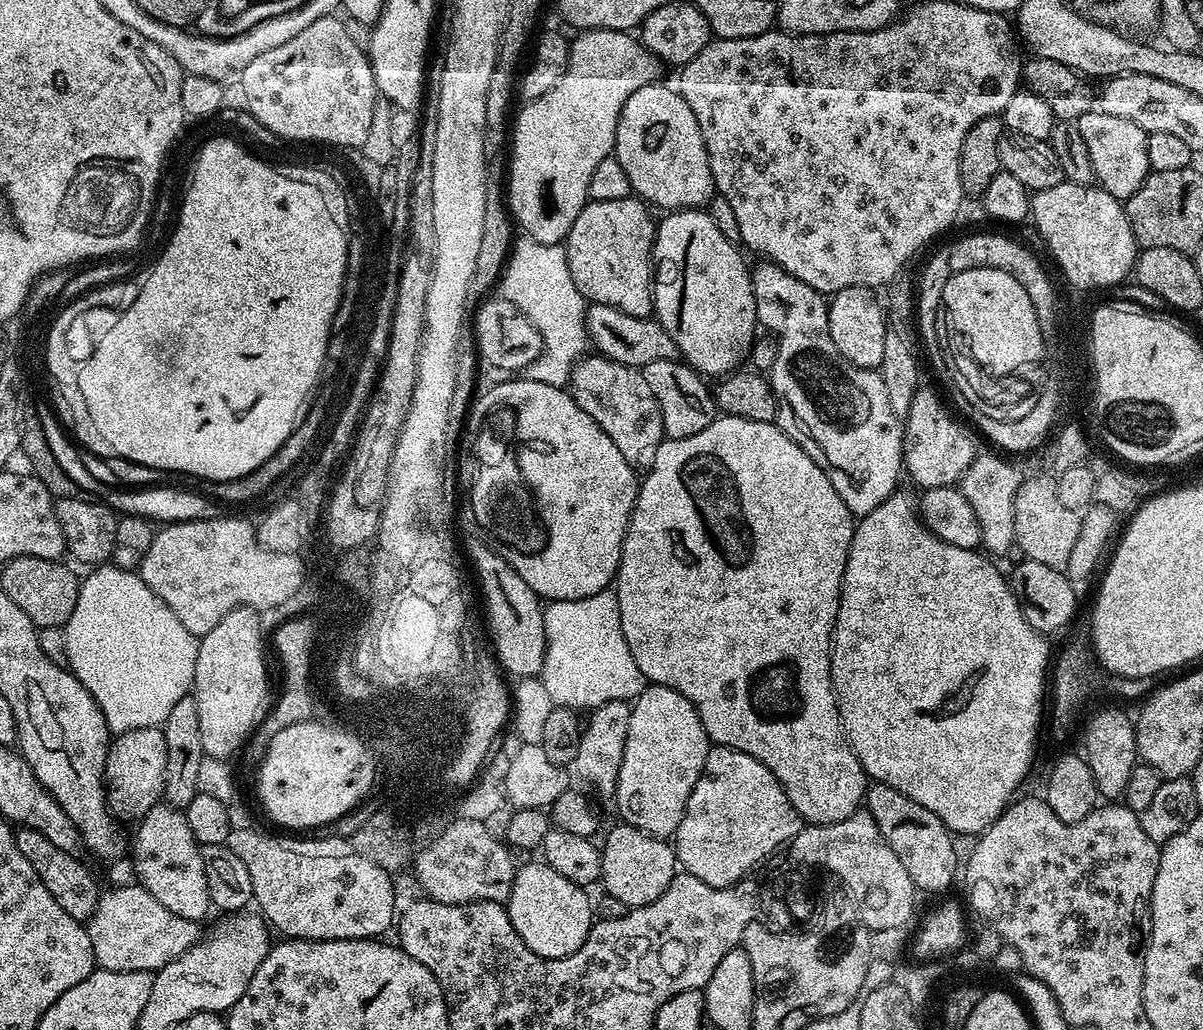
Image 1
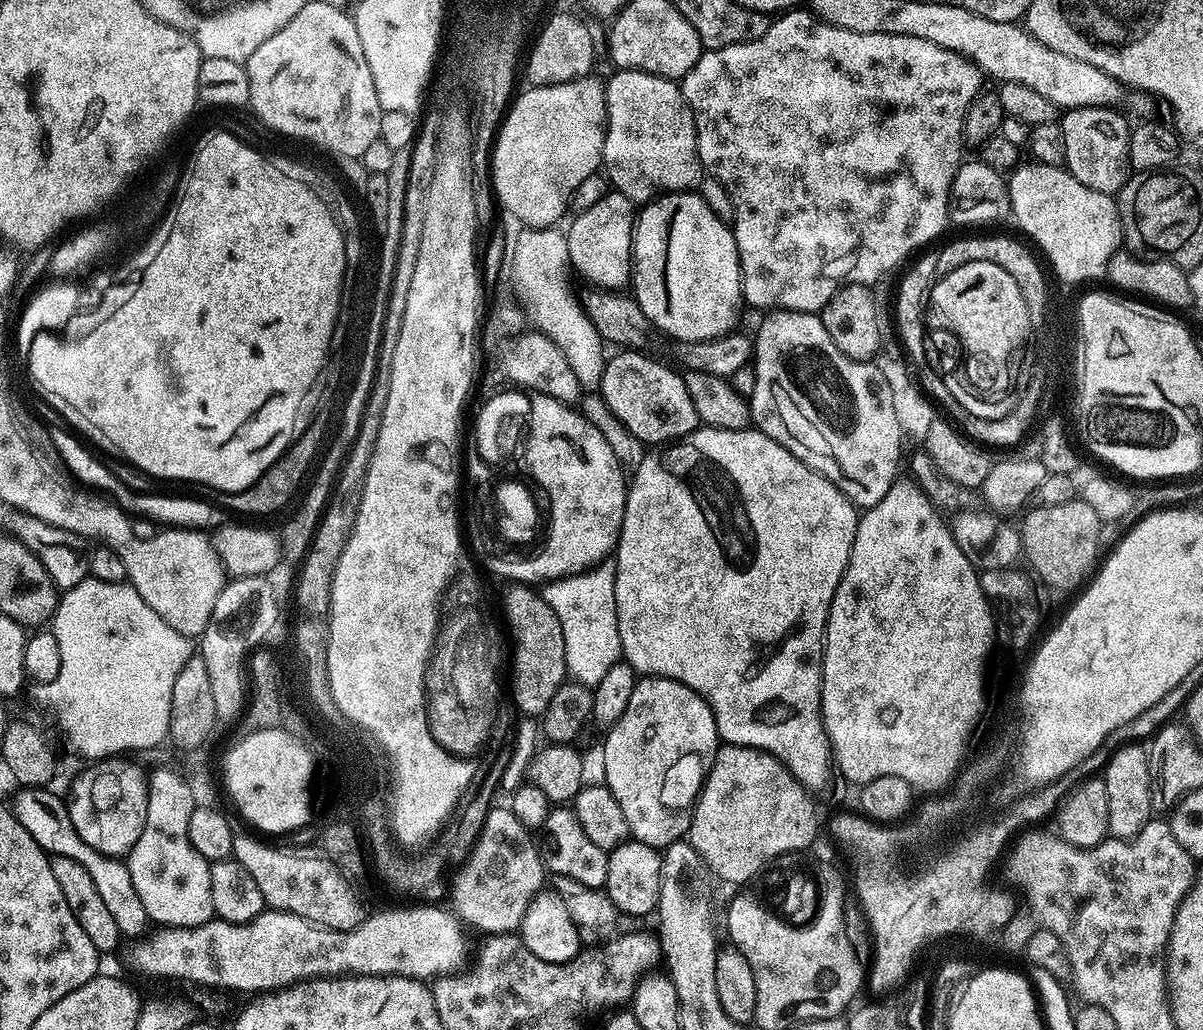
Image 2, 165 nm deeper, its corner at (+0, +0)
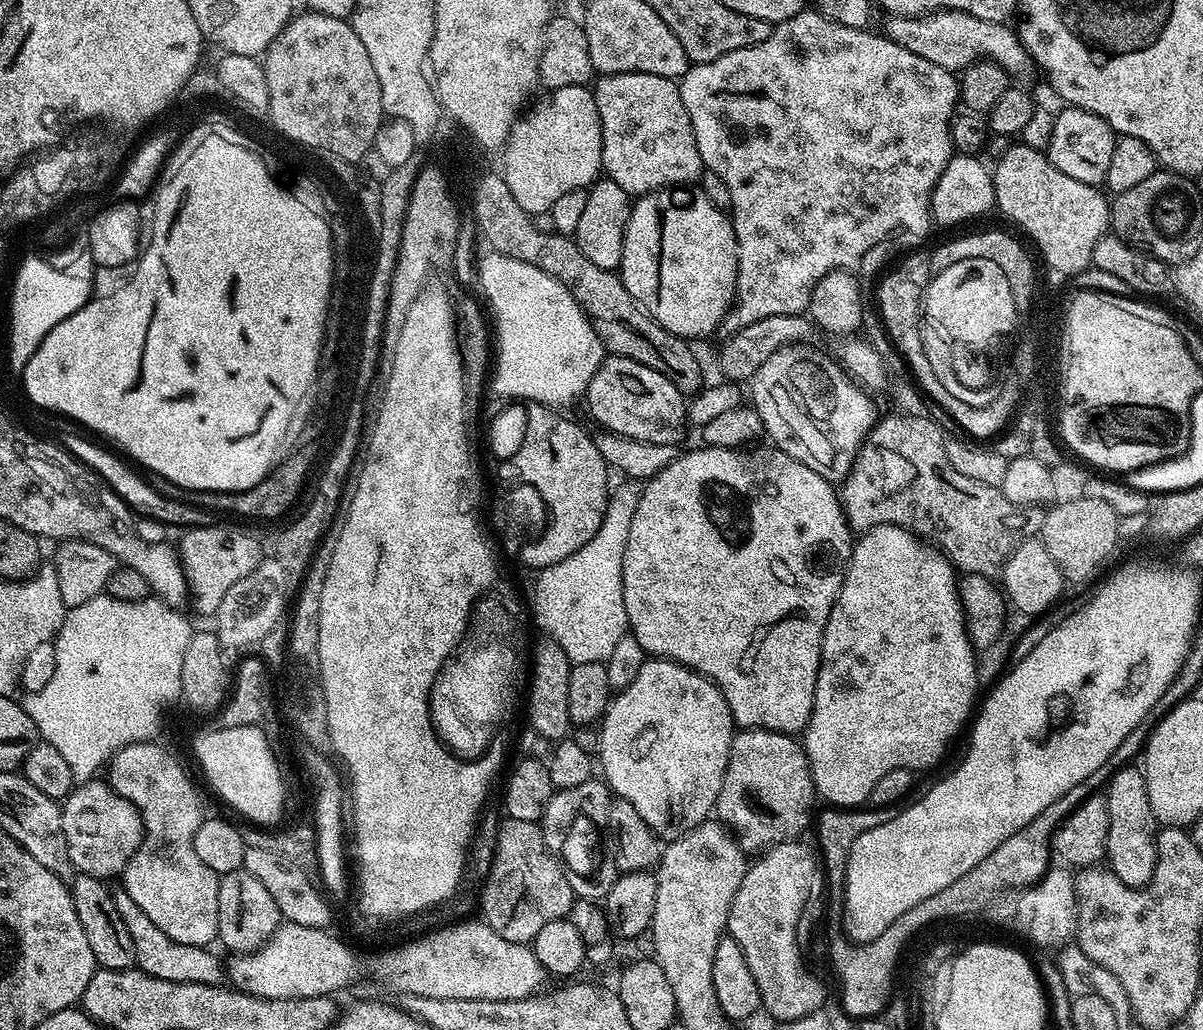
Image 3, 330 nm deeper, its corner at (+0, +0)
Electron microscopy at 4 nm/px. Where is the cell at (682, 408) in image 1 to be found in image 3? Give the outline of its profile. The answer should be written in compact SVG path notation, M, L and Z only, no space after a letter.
M605 355L598 366L594 378L590 378L586 401L588 412L597 420L599 427L606 432L613 432L626 438L636 439L642 443L675 444L686 429L686 397L683 392L670 382L658 370L650 370L650 366L642 366L642 362L634 362L625 356Z

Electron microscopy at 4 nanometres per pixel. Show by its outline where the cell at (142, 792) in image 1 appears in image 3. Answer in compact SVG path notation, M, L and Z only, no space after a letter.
M100 778L76 784L64 797L60 813L73 869L105 882L111 881L111 876L119 877L123 873L144 837L144 823L139 810Z

